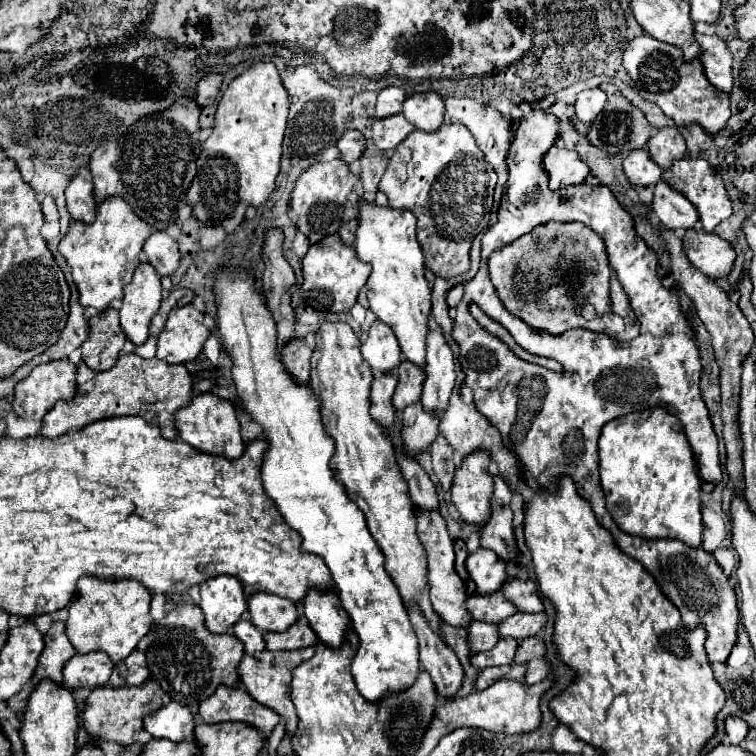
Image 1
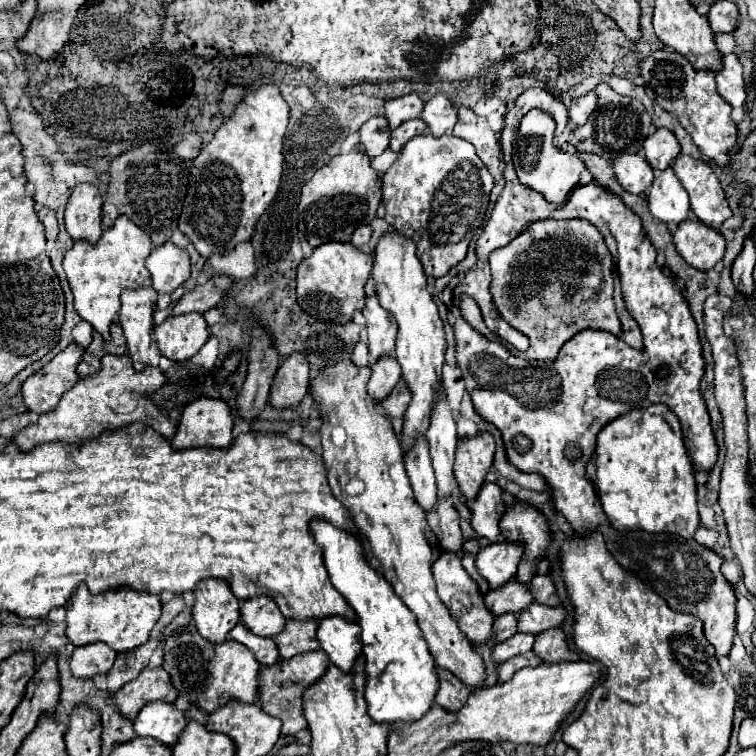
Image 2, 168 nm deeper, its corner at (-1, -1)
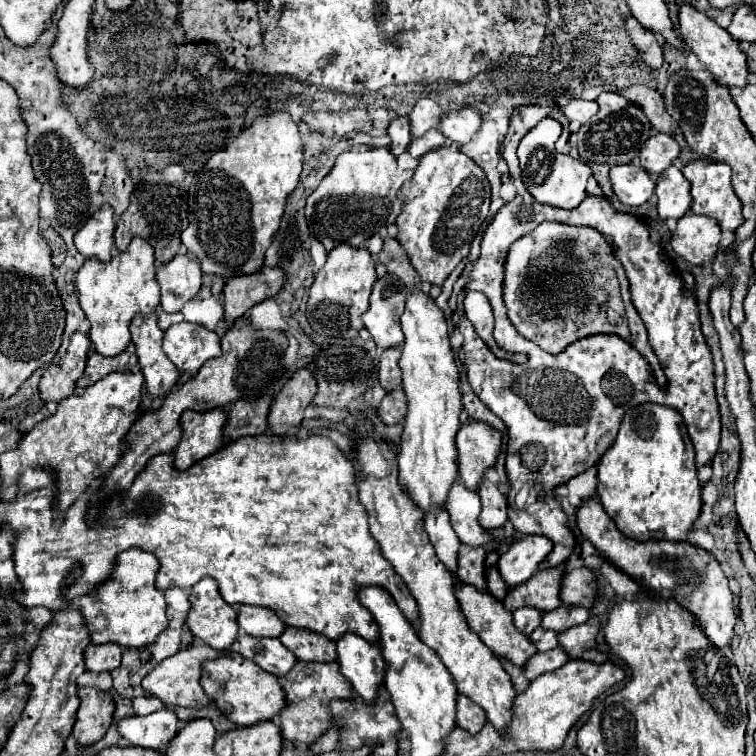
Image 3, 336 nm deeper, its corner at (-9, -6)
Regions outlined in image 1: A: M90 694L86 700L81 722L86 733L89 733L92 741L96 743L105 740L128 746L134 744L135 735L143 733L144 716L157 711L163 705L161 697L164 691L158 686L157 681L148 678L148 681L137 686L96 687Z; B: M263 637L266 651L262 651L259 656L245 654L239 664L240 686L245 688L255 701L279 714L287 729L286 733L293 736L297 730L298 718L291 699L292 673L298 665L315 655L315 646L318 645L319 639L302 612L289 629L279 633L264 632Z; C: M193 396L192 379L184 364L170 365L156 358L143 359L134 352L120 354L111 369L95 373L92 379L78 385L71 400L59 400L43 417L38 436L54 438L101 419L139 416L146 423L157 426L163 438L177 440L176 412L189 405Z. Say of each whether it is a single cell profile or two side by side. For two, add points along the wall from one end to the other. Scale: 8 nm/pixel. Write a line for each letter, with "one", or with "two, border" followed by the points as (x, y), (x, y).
A: one
B: two, border (314, 646), (305, 646), (293, 650), (266, 650)
C: one

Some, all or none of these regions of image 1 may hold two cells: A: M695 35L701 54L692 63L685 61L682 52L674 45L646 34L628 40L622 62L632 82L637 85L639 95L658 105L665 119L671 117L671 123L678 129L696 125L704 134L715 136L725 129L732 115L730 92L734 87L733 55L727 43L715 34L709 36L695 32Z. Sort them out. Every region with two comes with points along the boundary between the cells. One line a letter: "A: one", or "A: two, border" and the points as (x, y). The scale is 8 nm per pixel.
A: two, border (698, 58), (705, 77), (719, 90), (729, 94)

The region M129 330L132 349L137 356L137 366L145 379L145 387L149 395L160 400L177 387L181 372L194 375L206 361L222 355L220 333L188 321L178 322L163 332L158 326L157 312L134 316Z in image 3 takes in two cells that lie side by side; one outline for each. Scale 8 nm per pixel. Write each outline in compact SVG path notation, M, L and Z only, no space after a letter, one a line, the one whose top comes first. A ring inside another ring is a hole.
M157 312L134 316L129 330L137 366L149 395L160 400L166 398L177 387L181 371L162 349L164 332L158 326Z
M181 321L164 332L162 349L181 372L195 374L209 359L222 355L220 333Z

